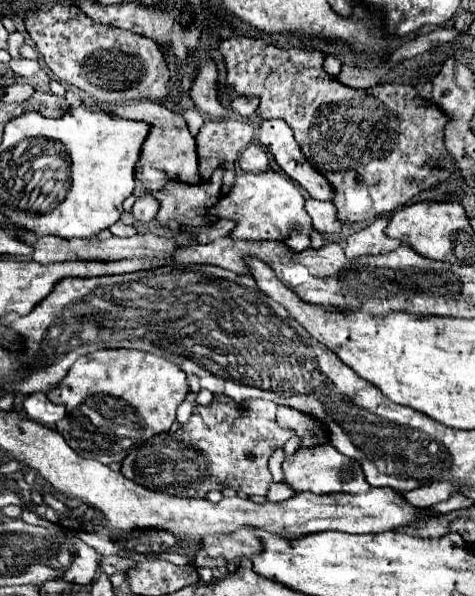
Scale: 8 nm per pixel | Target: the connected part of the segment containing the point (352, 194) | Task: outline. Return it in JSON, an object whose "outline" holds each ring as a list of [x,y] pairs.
{"outline":[[[231,36],[219,44],[219,54],[225,60],[227,84],[231,84],[237,96],[259,98],[257,118],[285,120],[305,158],[331,182],[335,188],[333,204],[339,210],[341,222],[367,222],[379,214],[393,212],[415,196],[435,188],[451,178],[457,170],[457,162],[445,148],[445,126],[449,116],[419,96],[413,86],[377,84],[367,90],[353,90],[343,86],[323,70],[323,54],[317,50],[281,50],[259,38]]]}

